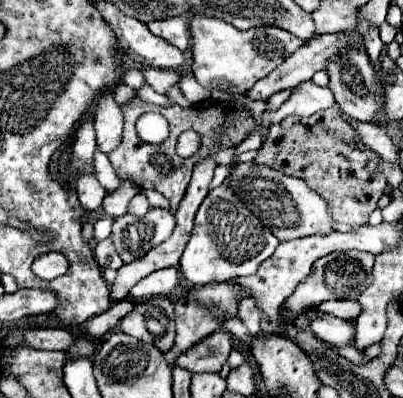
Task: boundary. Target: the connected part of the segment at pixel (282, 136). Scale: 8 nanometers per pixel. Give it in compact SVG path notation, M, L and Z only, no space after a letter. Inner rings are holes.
M339 106L315 112L309 118L287 116L283 122L271 126L269 138L259 148L255 162L305 180L309 188L327 200L333 218L347 226L367 224L387 186L385 178L379 178L379 156L363 146L357 132L341 120ZM349 140L355 140L357 146L349 146Z

